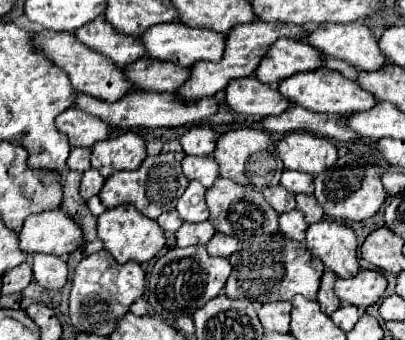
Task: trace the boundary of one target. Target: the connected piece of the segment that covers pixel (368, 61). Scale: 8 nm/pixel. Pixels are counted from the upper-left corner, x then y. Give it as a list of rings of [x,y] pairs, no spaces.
[[[361,21],[347,25],[319,25],[309,33],[307,43],[329,57],[351,63],[359,71],[377,71],[385,63],[375,37]]]

